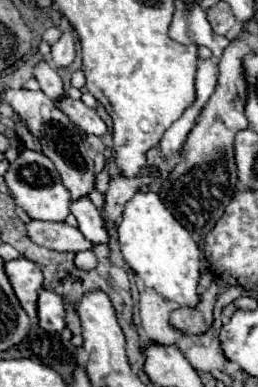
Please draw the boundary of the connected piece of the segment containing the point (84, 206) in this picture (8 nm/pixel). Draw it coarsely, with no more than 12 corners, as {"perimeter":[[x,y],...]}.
{"perimeter":[[89,197],[71,201],[79,231],[93,243],[107,243],[101,215]]}

